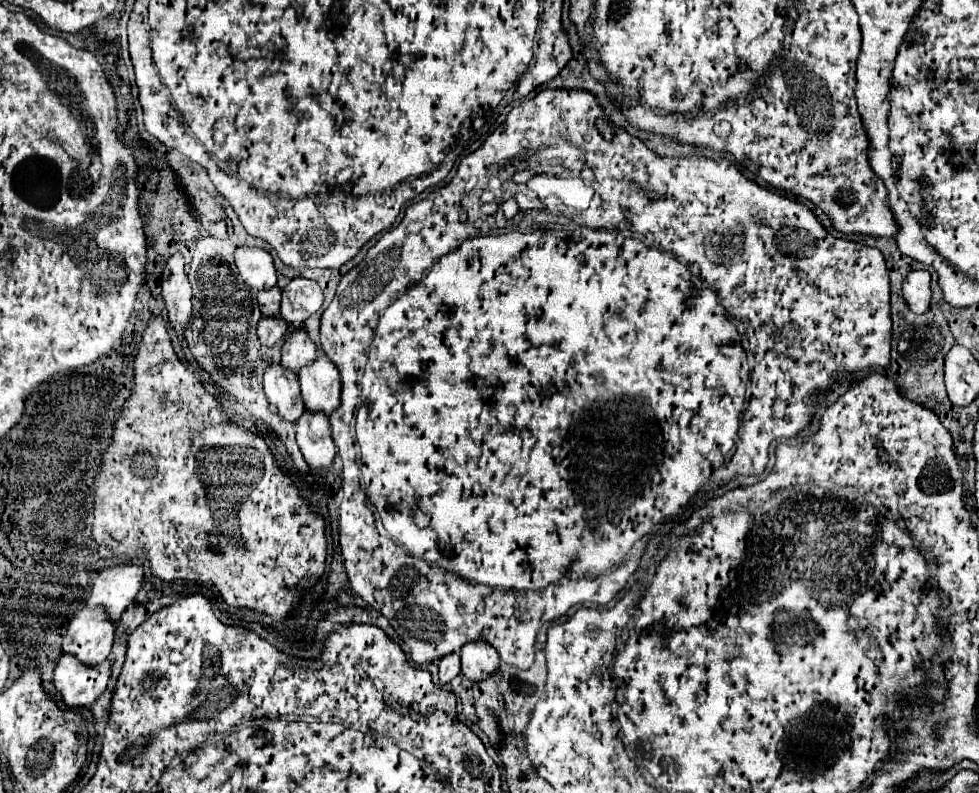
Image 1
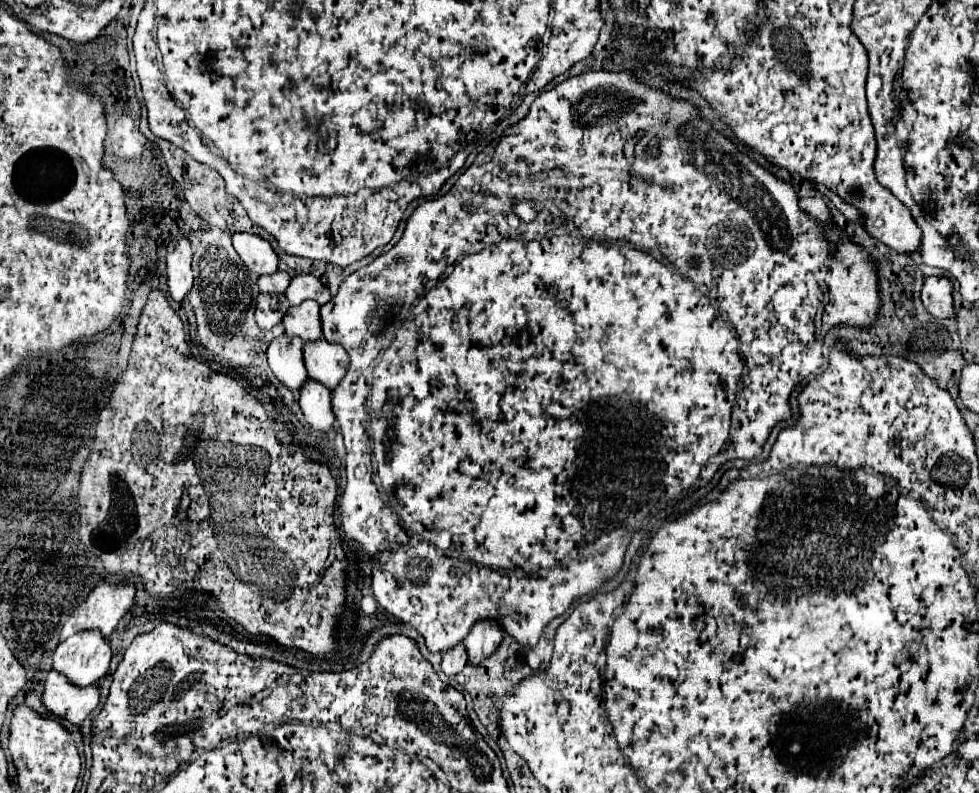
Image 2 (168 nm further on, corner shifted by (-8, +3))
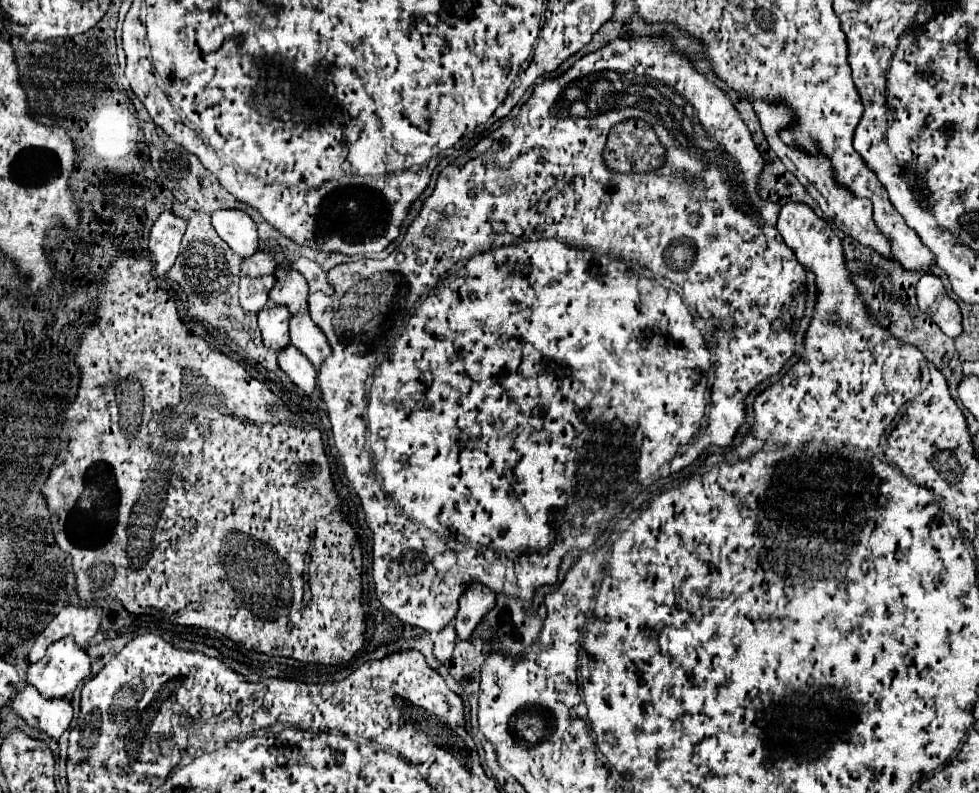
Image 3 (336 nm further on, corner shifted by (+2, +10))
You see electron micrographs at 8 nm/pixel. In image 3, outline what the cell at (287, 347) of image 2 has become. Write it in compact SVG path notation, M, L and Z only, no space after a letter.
M286 306L262 308L258 312L258 326L260 326L266 348L280 352L282 346L286 346L290 342L288 320L290 320L290 312Z

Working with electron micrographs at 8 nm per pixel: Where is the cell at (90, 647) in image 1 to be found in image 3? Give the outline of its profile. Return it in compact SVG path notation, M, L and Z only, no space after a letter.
M62 638L62 640L58 640L58 642L54 642L50 648L48 648L48 652L46 652L46 656L38 662L38 664L32 664L30 668L28 668L28 672L26 672L26 682L30 684L30 686L34 686L44 698L66 698L66 696L70 696L72 692L74 692L74 688L86 678L90 674L90 658L88 658L88 654L82 650L82 648L78 648L78 646L74 646L74 640L70 640L70 638Z

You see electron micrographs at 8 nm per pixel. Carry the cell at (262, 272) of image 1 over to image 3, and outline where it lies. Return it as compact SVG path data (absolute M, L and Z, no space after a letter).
M222 208L212 212L216 234L242 258L258 250L258 230L254 220L238 208Z

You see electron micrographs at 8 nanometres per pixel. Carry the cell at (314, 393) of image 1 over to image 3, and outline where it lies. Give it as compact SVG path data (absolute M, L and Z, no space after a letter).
M298 312L290 316L290 342L318 368L326 356L330 356L330 346L320 332L320 328L312 322L308 312Z

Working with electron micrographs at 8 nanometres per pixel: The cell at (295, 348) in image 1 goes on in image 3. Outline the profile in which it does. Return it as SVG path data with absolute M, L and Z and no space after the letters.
M288 260L278 262L278 268L274 270L276 284L270 290L270 306L272 304L282 304L286 306L292 314L302 312L308 308L306 298L308 298L308 284L306 278L290 266Z

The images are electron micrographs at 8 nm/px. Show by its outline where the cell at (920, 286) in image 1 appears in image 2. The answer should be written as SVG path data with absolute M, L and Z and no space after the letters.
M926 277L922 287L922 303L932 317L954 317L952 283L948 277Z

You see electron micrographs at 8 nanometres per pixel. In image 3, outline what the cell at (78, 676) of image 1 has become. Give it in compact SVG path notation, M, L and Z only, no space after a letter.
M30 686L12 698L10 708L30 728L46 732L52 740L58 740L72 722L70 700L42 700L42 696L38 696Z

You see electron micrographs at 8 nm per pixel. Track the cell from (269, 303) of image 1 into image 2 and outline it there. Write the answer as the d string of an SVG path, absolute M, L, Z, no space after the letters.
M278 271L276 275L262 275L258 279L258 285L260 285L262 293L280 295L280 293L286 293L286 289L290 285L290 275L284 271Z

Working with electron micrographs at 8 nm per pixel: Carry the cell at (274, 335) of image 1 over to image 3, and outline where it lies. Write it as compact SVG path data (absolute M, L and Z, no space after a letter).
M242 276L240 278L240 304L248 312L260 312L268 302L268 292L274 286L274 276Z

